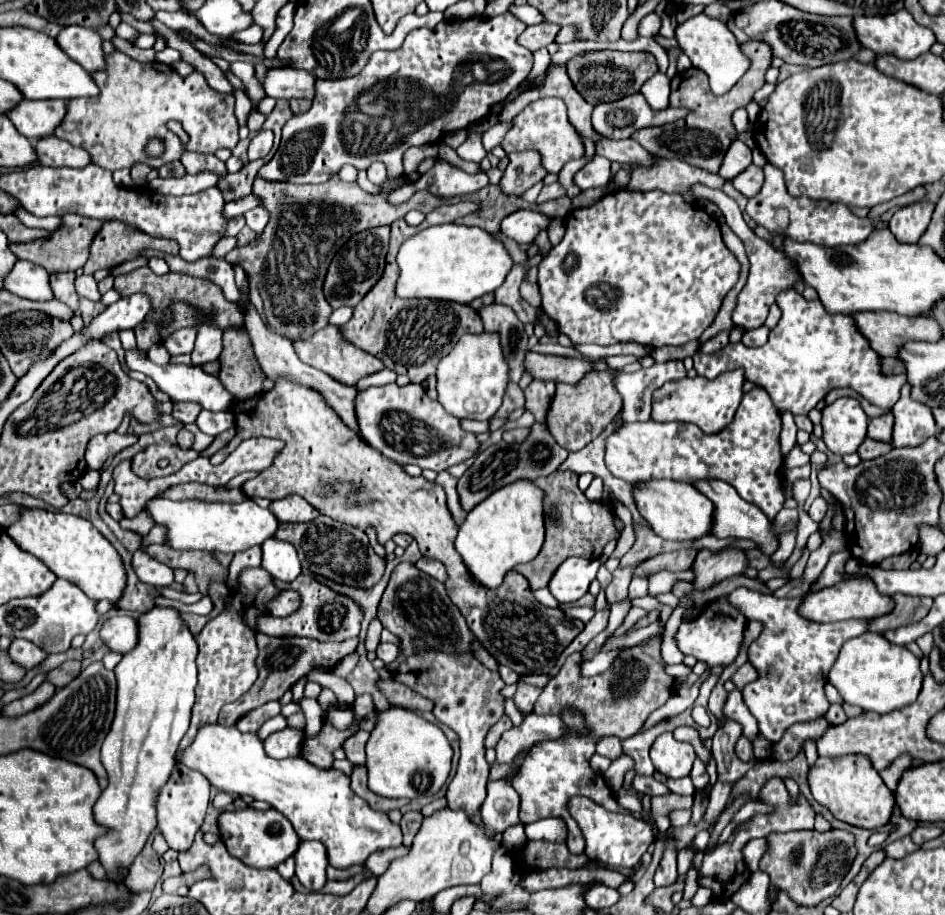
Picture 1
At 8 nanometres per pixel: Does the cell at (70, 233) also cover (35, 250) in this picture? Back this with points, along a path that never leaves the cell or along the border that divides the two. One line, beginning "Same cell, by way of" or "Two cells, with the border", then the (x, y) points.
Same cell, by way of (54, 248)

